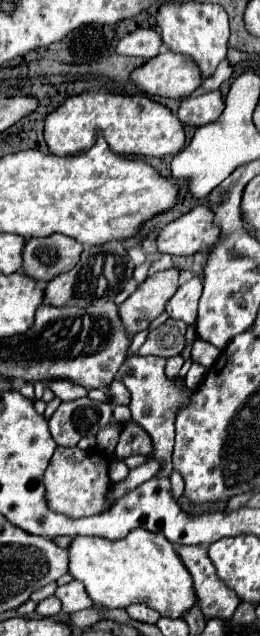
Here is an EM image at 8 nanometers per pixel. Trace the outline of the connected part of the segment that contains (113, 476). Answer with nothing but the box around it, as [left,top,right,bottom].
[110,460,128,482]

